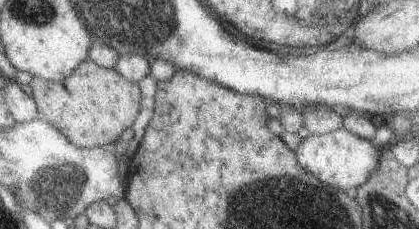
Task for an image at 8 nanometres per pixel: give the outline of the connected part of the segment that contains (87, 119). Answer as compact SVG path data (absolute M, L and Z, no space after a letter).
M89 60L83 61L59 82L33 77L29 85L38 108L38 118L51 123L69 142L84 149L111 146L135 122L142 102L137 83L123 78L115 69Z

